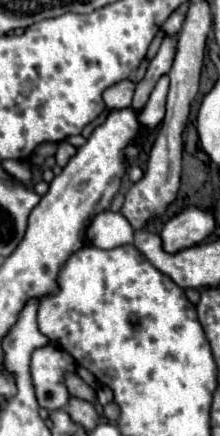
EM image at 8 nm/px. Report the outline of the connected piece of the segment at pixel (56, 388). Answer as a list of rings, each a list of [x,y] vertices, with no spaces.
[[[48,344],[38,348],[30,360],[32,386],[36,392],[36,400],[48,412],[60,410],[68,404],[68,390],[64,384],[64,372],[76,370],[76,364],[68,352],[62,348]]]

